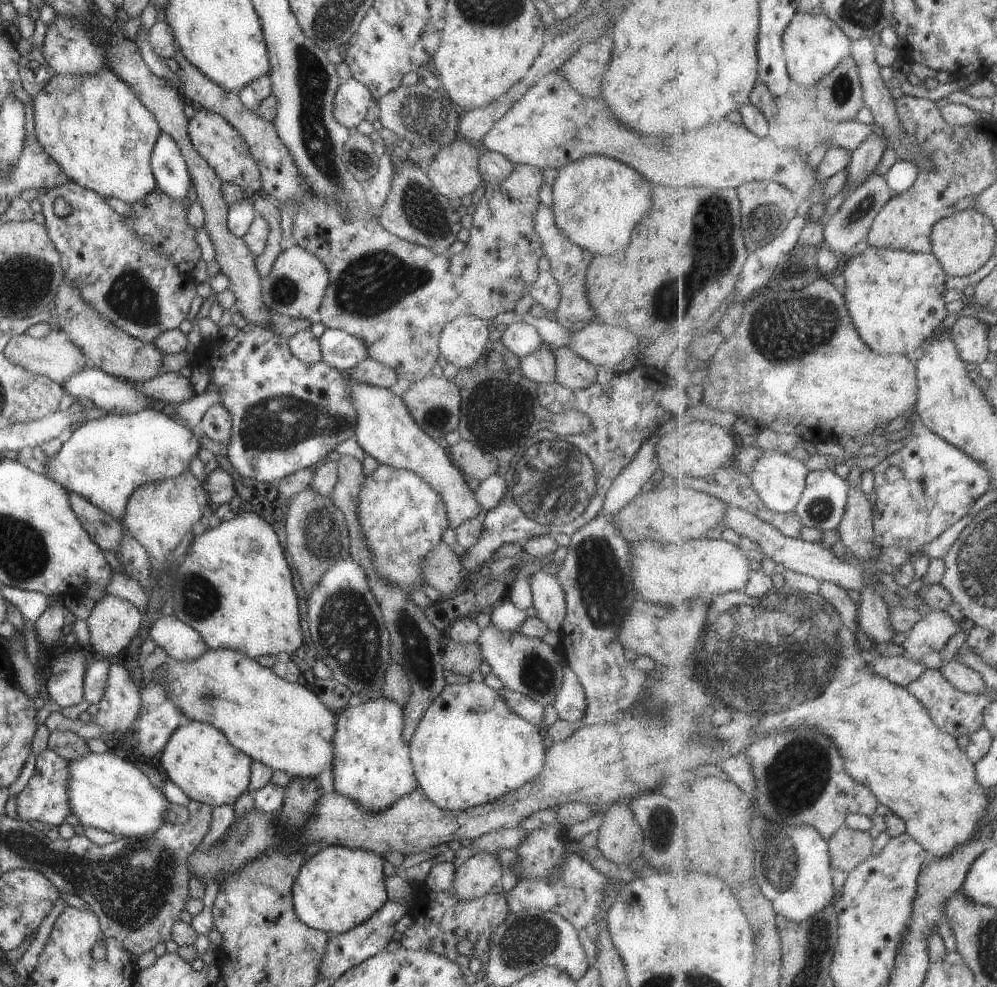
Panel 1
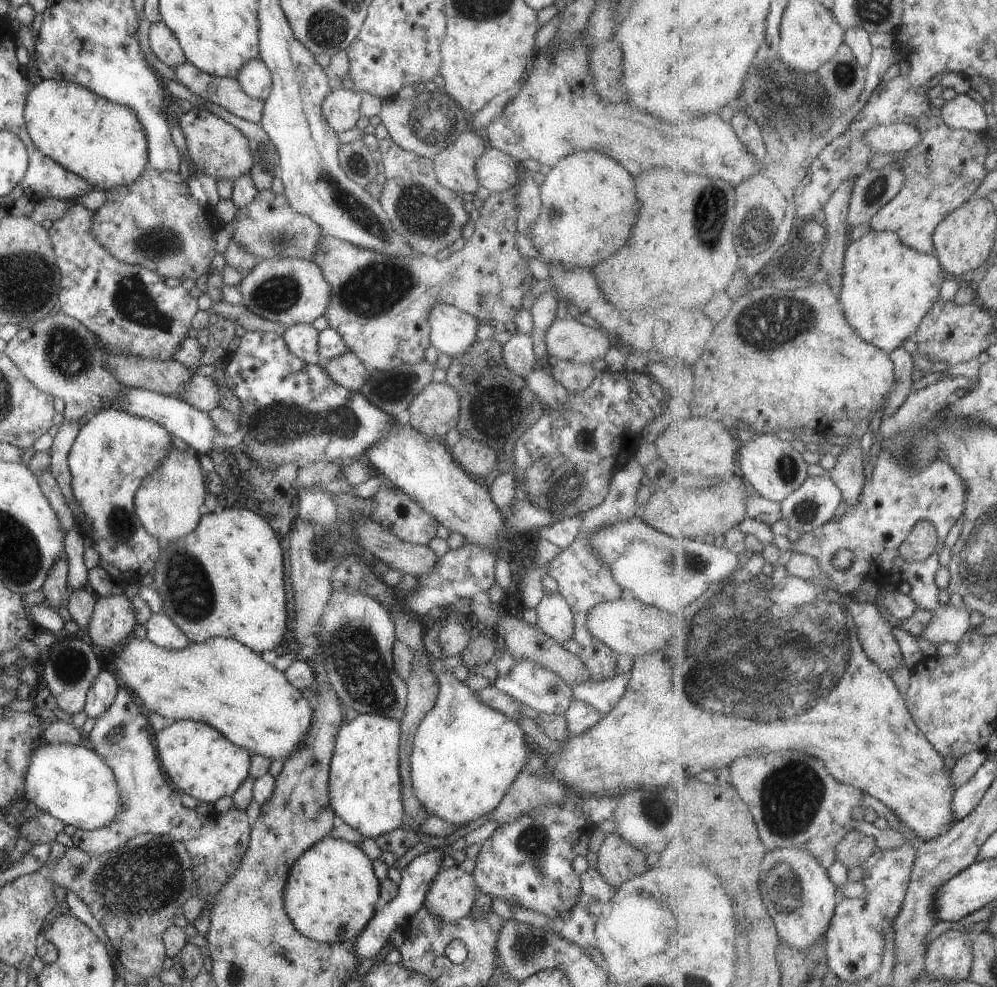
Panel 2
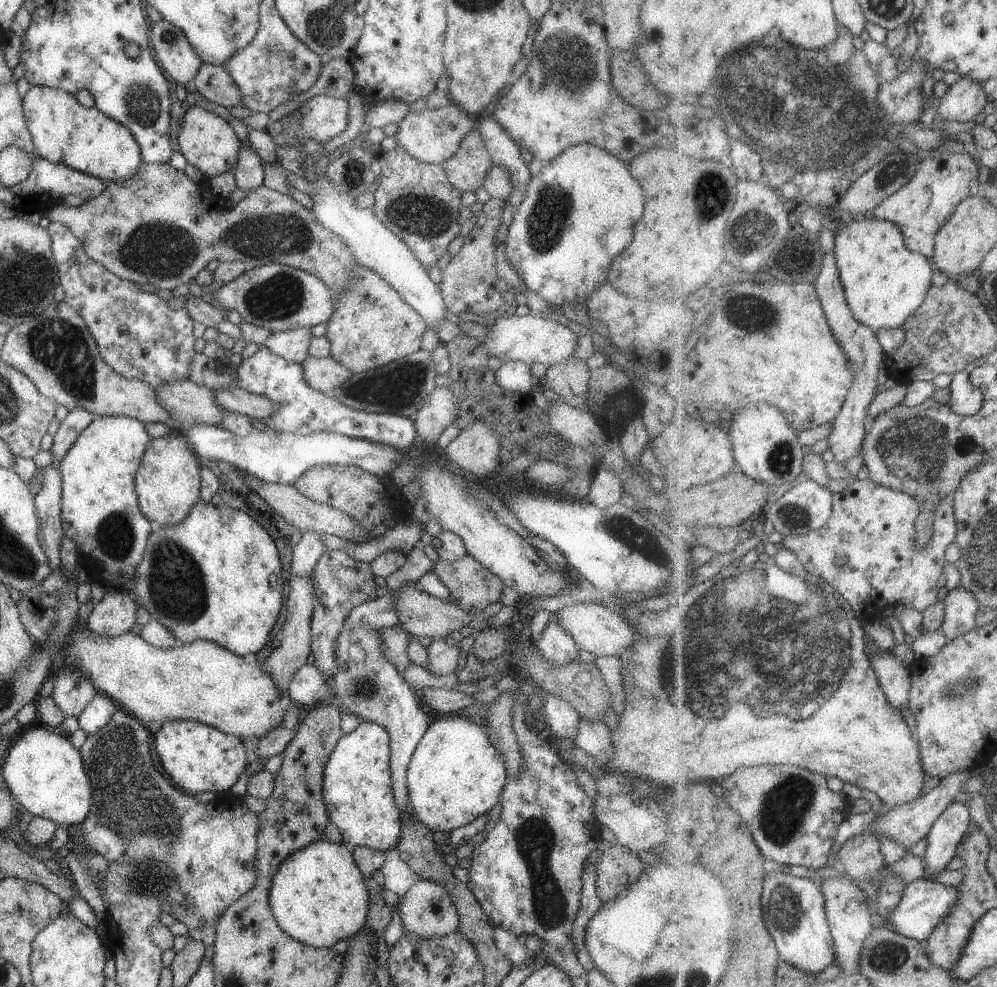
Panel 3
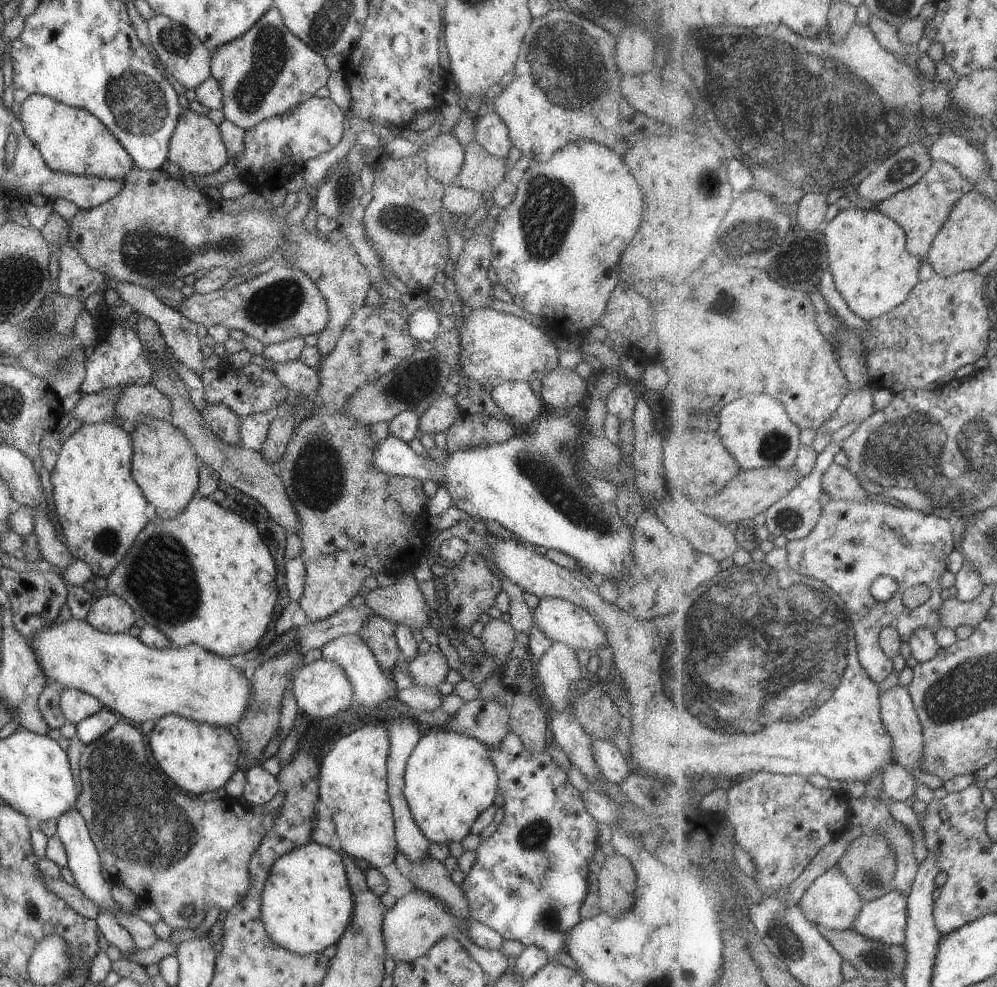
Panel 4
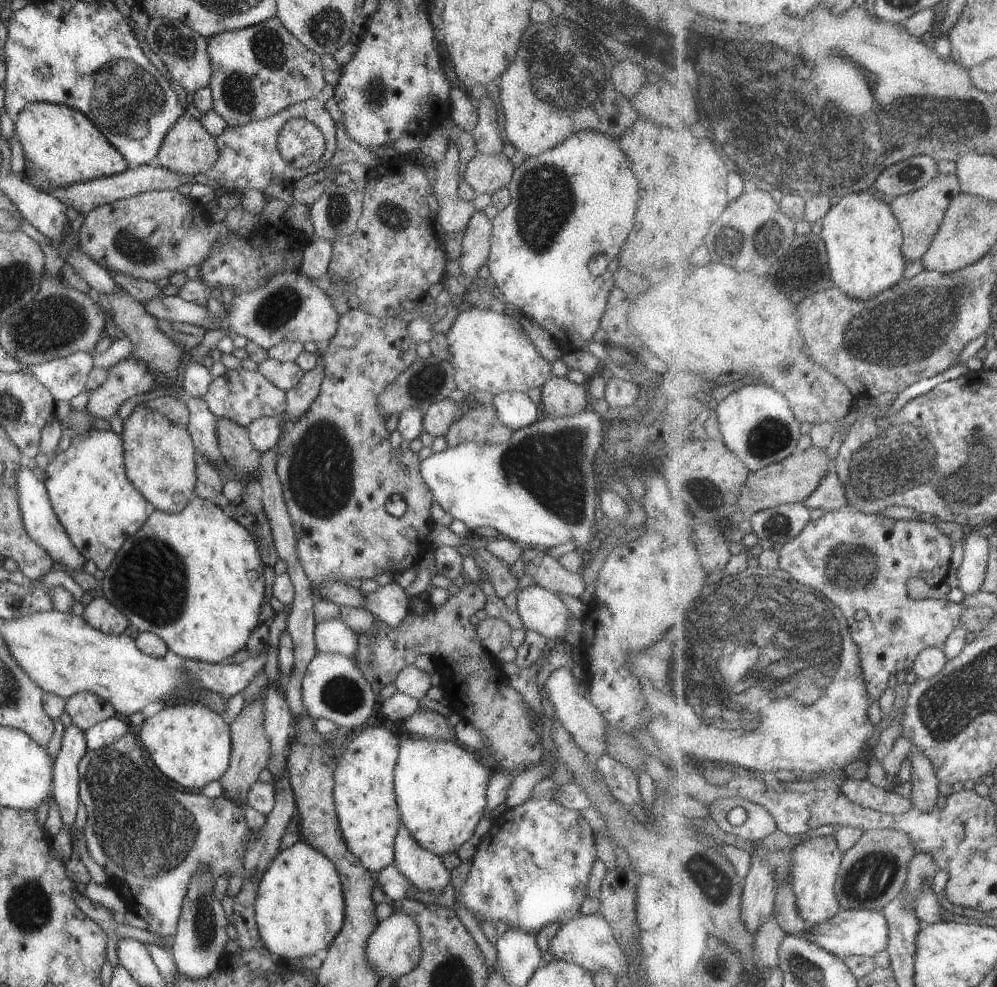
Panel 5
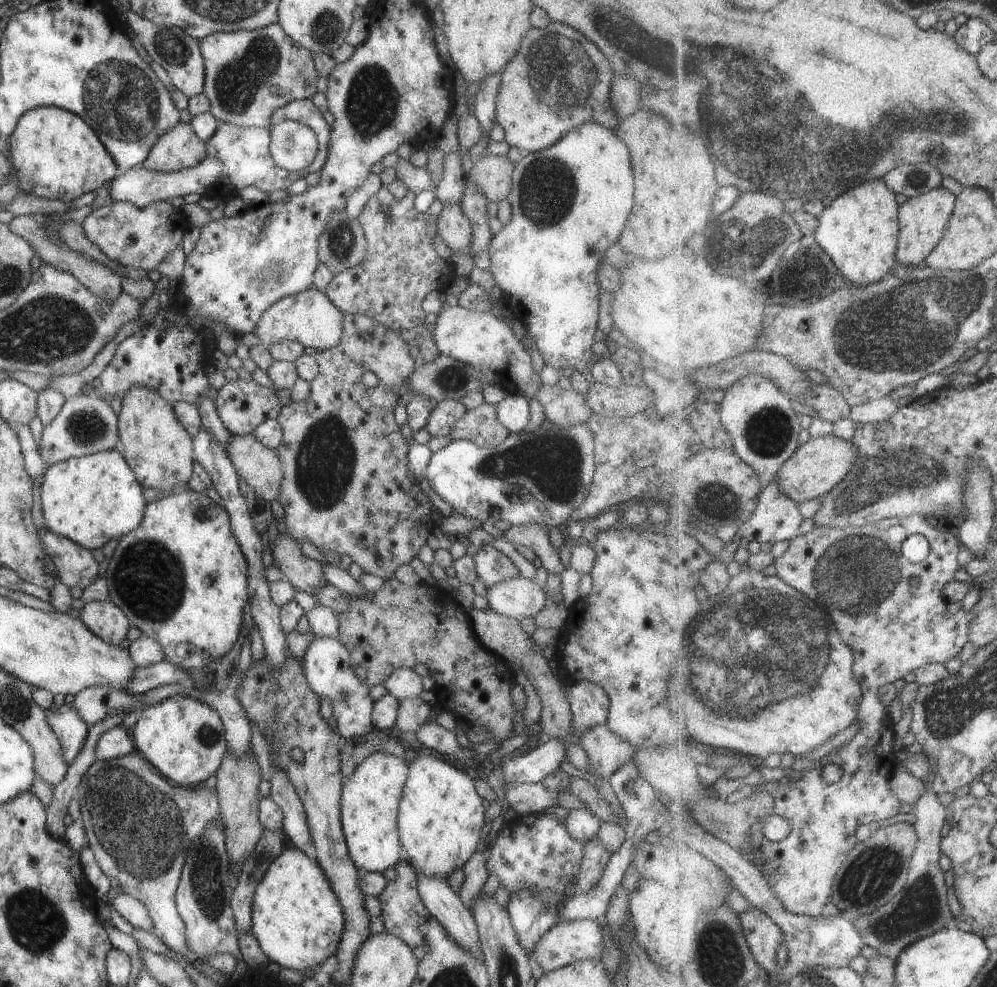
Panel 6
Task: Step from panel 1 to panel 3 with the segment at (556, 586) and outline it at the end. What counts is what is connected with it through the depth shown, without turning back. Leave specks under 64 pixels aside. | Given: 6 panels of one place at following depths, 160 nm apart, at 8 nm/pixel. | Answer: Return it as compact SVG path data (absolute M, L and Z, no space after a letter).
M553 614L549 615L546 627L537 639L535 641L537 652L547 662L553 662L557 666L565 666L577 659L579 649L573 642L573 638L563 628L557 626L557 620L553 618Z

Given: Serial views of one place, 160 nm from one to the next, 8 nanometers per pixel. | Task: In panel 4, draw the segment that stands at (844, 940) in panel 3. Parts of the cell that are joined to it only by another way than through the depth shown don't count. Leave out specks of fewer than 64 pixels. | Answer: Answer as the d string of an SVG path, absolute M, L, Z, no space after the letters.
M833 865L819 876L800 900L803 914L815 925L823 925L840 931L852 930L853 923L862 911L864 904L858 890L838 865Z

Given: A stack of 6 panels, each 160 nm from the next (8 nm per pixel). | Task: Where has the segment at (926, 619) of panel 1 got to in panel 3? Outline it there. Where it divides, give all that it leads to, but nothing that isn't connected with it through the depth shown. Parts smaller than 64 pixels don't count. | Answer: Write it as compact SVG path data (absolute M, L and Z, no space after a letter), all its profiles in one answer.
M959 586L943 602L945 609L941 629L948 641L962 638L977 628L975 616L980 605L971 592Z

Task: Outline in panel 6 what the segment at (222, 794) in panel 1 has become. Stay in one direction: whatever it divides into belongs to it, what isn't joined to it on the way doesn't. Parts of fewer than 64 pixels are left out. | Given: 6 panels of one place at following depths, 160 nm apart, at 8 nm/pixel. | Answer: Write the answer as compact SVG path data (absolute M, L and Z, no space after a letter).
M169 696L141 709L141 716L128 730L135 750L169 783L181 787L203 785L221 765L227 752L223 722L211 707L189 696Z

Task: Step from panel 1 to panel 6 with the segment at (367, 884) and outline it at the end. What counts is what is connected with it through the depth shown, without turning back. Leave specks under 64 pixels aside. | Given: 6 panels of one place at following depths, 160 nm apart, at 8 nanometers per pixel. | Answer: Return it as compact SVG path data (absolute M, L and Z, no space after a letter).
M293 846L269 864L255 892L250 932L270 963L306 970L334 955L344 926L344 914L335 892L312 855Z

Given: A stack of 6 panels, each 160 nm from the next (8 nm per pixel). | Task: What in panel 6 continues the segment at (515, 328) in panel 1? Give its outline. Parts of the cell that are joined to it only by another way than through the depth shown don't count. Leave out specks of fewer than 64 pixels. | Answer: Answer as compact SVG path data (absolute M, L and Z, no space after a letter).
M511 392L496 405L496 418L510 433L526 430L530 418L528 399Z

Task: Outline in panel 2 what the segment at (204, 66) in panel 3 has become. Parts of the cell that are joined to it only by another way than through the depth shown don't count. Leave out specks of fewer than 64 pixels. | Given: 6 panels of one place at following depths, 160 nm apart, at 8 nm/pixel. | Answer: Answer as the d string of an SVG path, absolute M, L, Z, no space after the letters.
M183 62L173 68L174 78L191 93L224 108L227 112L255 124L261 120L264 101L250 98L241 91L236 78L219 78Z

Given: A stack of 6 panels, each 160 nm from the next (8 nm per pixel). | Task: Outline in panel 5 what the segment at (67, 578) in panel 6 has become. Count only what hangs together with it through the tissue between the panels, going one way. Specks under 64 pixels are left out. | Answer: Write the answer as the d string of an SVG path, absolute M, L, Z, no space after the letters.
M27 467L19 468L16 474L16 491L18 494L18 507L22 516L24 529L29 538L32 538L52 558L53 564L57 563L65 571L80 572L86 561L79 551L71 544L63 527L59 524L43 486Z

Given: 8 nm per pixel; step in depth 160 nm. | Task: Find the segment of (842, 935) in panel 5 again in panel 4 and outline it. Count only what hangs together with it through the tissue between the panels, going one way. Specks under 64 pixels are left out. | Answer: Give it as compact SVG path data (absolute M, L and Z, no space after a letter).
M897 890L865 903L852 930L869 940L903 947L908 925L908 897Z

